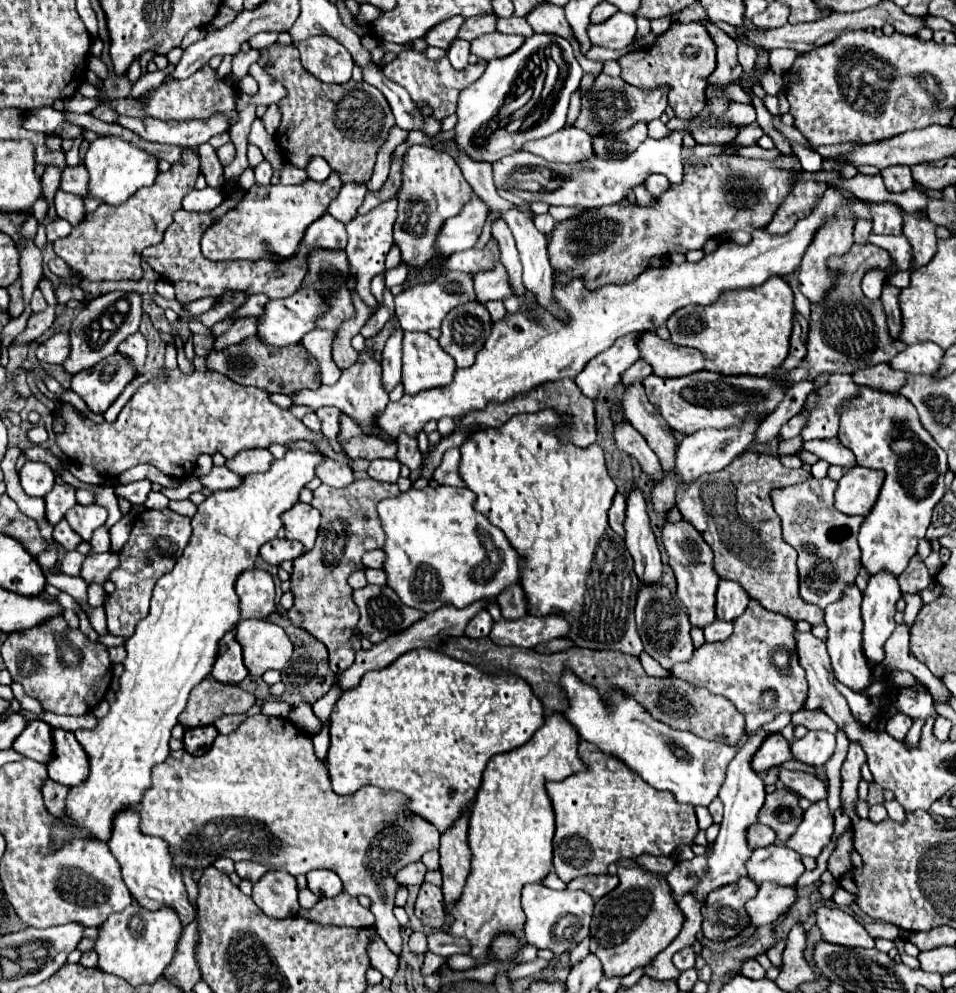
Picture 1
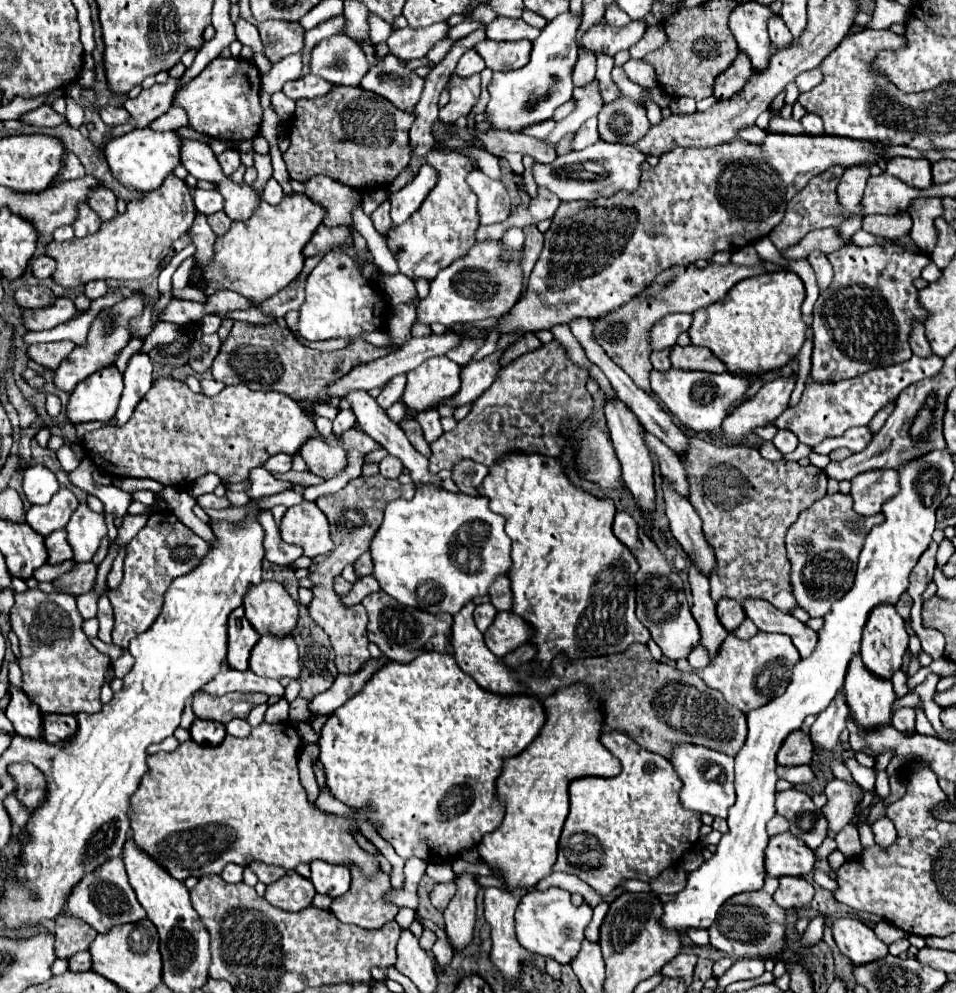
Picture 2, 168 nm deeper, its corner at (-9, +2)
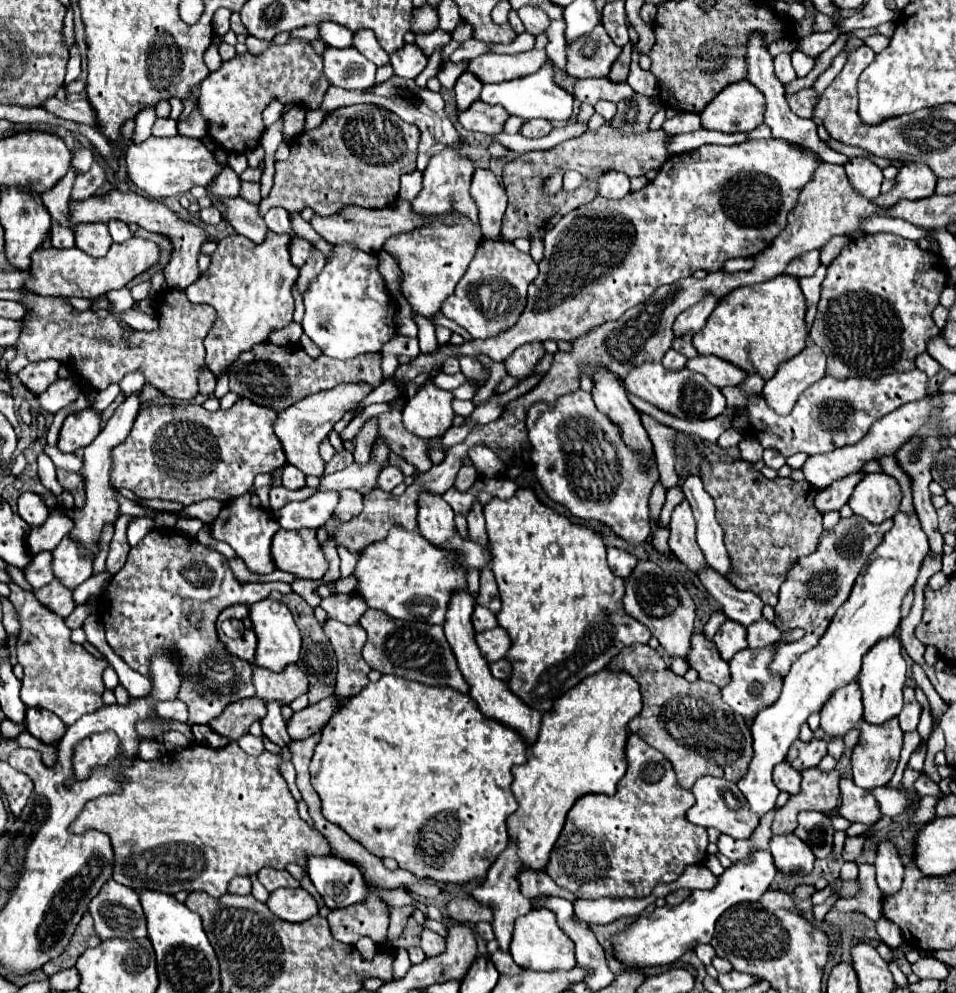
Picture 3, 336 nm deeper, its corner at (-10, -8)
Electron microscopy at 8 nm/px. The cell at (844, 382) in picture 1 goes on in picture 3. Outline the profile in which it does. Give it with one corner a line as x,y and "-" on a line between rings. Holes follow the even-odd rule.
918,368
910,372
894,372
880,376
876,380
870,378
846,378
836,380
832,376
824,376
810,388
802,392
792,414
778,416
772,408
768,408
764,394
750,394
746,400
746,418
748,432
762,444
762,448
770,448
780,452
782,456
792,456
796,452
804,454
824,454
842,446
856,444
866,436
870,426
892,410
900,408
906,402
922,400
926,396
926,374

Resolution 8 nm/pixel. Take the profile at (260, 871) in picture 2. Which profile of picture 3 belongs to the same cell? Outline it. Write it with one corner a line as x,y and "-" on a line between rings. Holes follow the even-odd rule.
264,866
258,872
258,880
266,886
268,892
274,892
274,890
286,888
286,886
298,886
298,880
288,870
274,870
270,866

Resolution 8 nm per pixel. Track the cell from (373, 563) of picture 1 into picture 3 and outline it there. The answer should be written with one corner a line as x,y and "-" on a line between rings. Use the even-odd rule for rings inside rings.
348,576
348,578
340,578
334,582
334,592
336,594
344,594
344,592
354,592
356,590
356,578

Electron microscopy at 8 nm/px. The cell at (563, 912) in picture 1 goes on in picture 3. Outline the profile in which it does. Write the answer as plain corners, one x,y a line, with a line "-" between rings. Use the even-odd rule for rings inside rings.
546,908
532,910
526,916
520,916
516,920
512,942
510,942
510,954
520,968
532,968
532,970
540,970
540,972
570,970
576,964
574,946
570,944
570,938
558,928
554,912
550,912

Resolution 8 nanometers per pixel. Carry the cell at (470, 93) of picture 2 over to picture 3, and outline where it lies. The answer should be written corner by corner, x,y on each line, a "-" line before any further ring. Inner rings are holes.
476,100
466,112
458,114
458,122
466,130
496,136
496,134
502,132
508,116
510,114
502,106
490,106
490,104
484,104
484,102

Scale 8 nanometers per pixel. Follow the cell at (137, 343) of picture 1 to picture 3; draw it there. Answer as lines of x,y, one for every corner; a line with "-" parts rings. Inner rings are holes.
138,394
130,396
124,400
124,404
120,404
114,412
114,416
108,420
106,428
96,436
96,440
84,448
84,466
82,466
82,472
80,476
84,478
86,482
86,502
82,508
76,508
76,510
68,510
68,508
62,508
62,512
66,512
66,516
74,522
74,528
70,530
70,538
78,544
82,556
96,556
100,552
100,540
102,540
102,530
106,524
114,524
120,516
118,508
118,498
116,498
116,490
114,486
110,484
110,472
112,472
112,458
110,458
110,452
114,446
118,446
118,442
126,440
134,420
136,420
136,414
138,414
138,408
140,408
140,400
138,400

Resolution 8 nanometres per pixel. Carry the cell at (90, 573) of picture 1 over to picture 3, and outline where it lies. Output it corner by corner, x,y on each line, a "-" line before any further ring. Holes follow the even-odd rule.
52,580
50,584
46,584
40,590
34,590
36,600
46,606
50,612
66,618
72,610
74,610
74,600
72,600
72,592
66,592
66,588
62,588
62,584
58,584
58,580

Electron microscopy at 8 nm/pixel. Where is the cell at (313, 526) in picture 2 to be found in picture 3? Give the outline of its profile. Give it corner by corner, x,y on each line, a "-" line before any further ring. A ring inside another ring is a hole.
280,528
272,540
272,562
276,570
290,572
296,578
320,580
328,568
326,558
316,540
316,532
308,528
284,530

